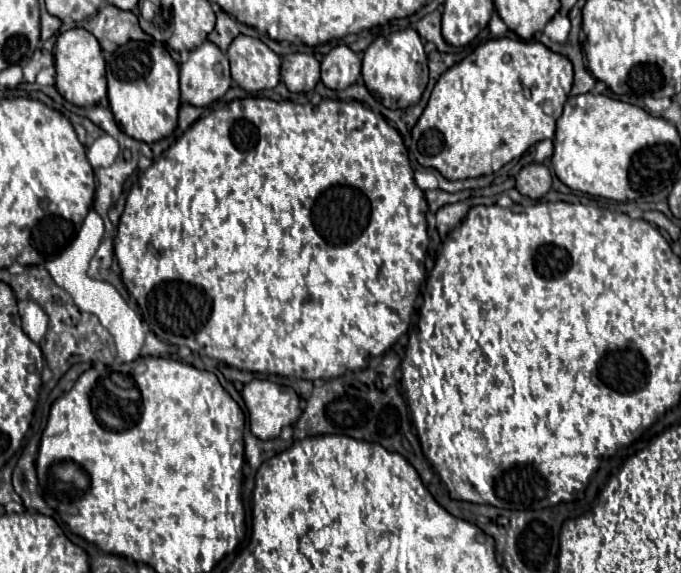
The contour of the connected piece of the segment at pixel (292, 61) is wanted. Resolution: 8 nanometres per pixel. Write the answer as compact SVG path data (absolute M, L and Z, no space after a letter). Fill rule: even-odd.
M308 53L282 57L282 81L292 93L308 93L320 81L320 63Z

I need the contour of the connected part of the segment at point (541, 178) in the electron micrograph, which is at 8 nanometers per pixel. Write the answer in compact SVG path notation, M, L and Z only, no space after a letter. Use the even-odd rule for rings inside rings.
M538 163L526 165L516 177L516 189L534 201L542 199L548 193L550 185L552 185L552 175L548 167Z

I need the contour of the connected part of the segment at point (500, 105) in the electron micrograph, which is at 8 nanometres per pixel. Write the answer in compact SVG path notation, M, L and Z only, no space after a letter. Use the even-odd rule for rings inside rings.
M492 39L492 41L486 41L482 43L480 47L476 47L468 57L464 57L460 63L456 63L454 67L450 67L436 83L436 87L432 89L432 95L430 95L430 101L424 109L424 113L420 115L418 123L414 125L412 129L412 155L416 157L416 161L422 165L422 167L432 167L436 171L442 173L442 177L450 179L450 181L456 181L456 179L470 179L470 177L482 177L482 175L490 175L490 173L496 173L500 171L506 163L510 163L514 157L520 157L530 145L538 143L540 139L552 139L554 137L554 129L556 129L556 119L560 117L562 113L562 105L566 103L568 99L568 93L570 93L570 87L572 87L572 65L566 57L558 55L558 53L552 53L548 47L544 47L542 43L526 43L526 41L514 41L514 39Z

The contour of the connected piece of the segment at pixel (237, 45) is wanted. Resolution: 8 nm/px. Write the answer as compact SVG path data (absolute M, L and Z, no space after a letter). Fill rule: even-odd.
M238 35L228 49L232 79L246 91L274 89L280 83L280 57L260 39Z

